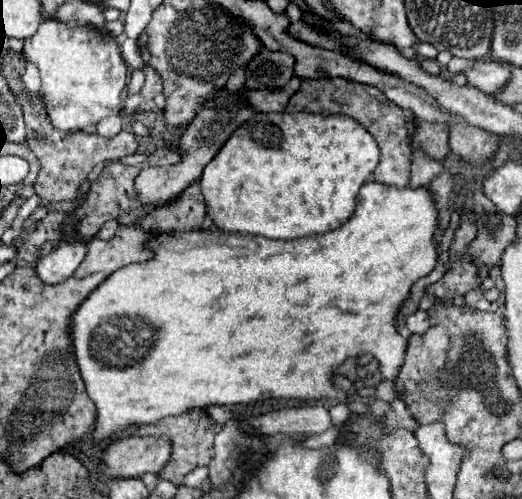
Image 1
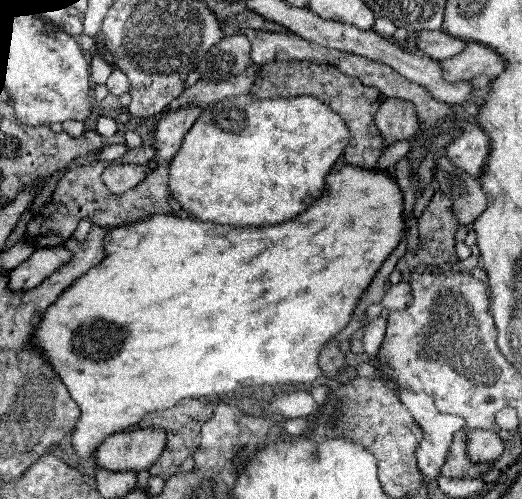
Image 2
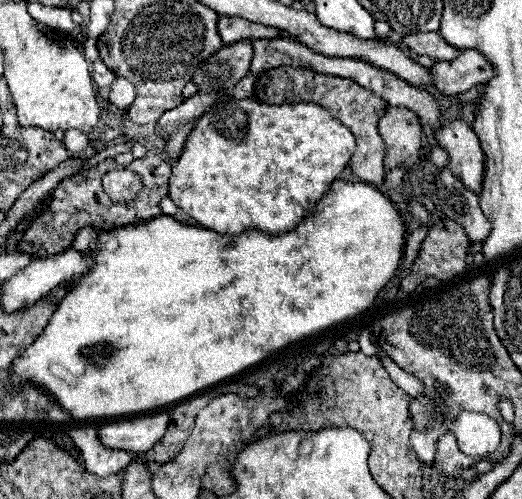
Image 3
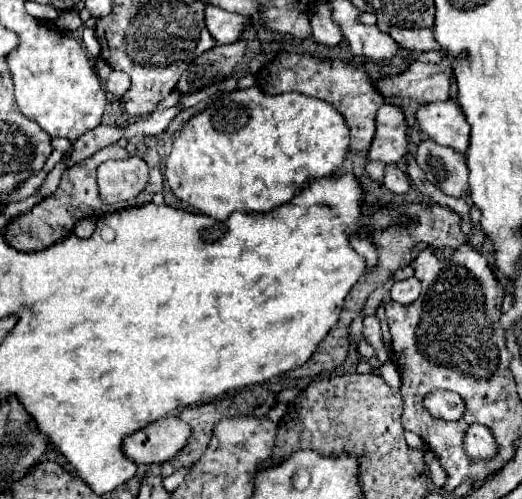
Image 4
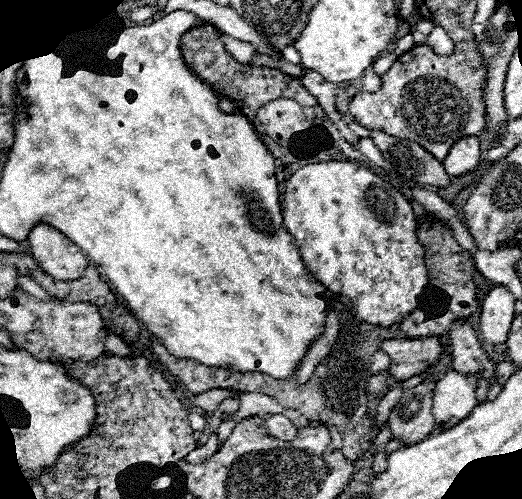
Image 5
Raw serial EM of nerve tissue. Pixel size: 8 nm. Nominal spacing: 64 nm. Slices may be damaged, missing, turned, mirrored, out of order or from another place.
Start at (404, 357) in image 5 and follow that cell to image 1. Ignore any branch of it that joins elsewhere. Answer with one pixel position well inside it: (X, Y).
(434, 139)

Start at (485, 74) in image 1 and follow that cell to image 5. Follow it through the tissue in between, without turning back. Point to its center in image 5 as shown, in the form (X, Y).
(518, 348)

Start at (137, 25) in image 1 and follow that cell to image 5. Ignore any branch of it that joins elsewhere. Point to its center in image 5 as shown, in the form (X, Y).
(439, 41)

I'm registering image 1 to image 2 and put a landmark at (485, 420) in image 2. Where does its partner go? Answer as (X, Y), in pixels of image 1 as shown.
(497, 450)

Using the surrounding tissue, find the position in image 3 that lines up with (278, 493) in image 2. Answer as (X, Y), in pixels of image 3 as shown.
(273, 477)

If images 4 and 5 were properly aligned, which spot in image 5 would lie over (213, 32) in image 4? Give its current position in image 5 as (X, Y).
(454, 157)

